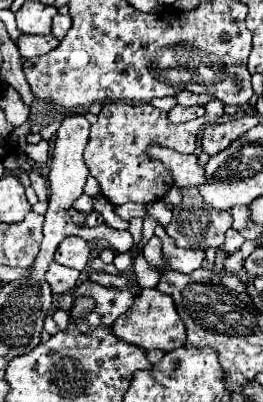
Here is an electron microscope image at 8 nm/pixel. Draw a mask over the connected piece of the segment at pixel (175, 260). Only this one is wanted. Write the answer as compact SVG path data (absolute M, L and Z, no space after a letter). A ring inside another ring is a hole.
M156 227L156 237L162 241L162 259L168 263L172 271L178 273L192 273L194 269L202 267L204 251L202 249L180 249L176 247L176 241L170 239L164 231L164 227Z

